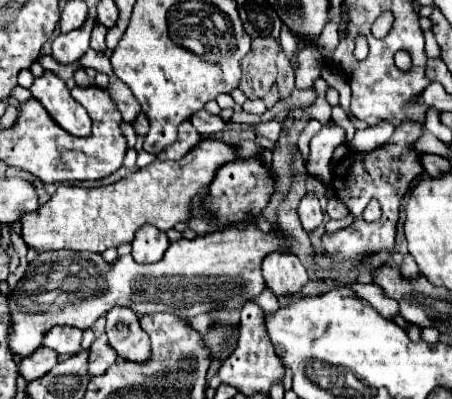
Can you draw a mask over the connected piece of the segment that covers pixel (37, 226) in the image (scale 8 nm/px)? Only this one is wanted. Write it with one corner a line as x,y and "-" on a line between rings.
200,140
180,162
162,162
154,160
150,166
140,168
138,172
118,180
116,184
110,186
100,186
100,188
80,188
80,186
58,186
58,190
50,196
46,204
42,204
38,210
28,212
20,218
22,224
22,240
26,242
28,248
36,252
48,252
48,250
76,250
76,252
104,252
106,248
116,248
122,242
132,242
134,232
142,224
152,224
158,230
170,230
174,224
188,220
190,214
190,204
192,198
198,194
202,186
208,186
216,174
216,170
230,162
236,160
236,150
234,146
216,142
216,140

